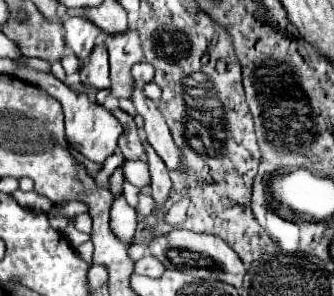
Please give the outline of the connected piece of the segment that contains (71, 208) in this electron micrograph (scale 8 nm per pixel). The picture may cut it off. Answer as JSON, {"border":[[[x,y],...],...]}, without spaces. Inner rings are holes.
{"border":[[[69,202],[61,209],[52,206],[47,214],[62,214],[67,216],[68,219],[71,219],[73,216],[80,214],[80,212],[88,212],[88,207],[81,202]]]}

